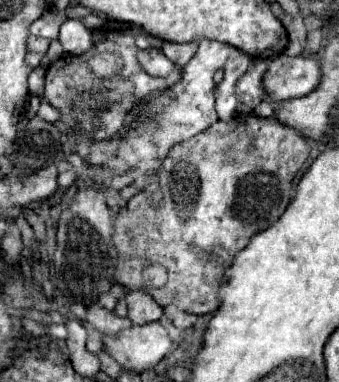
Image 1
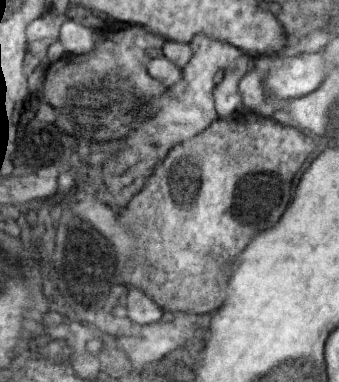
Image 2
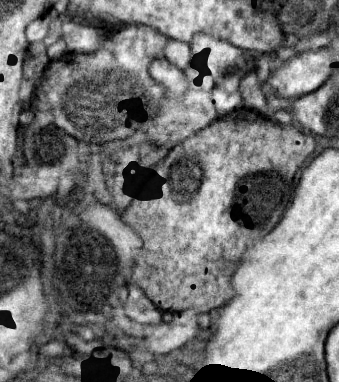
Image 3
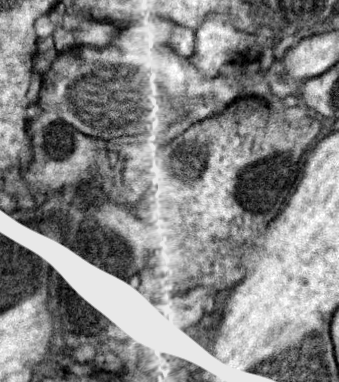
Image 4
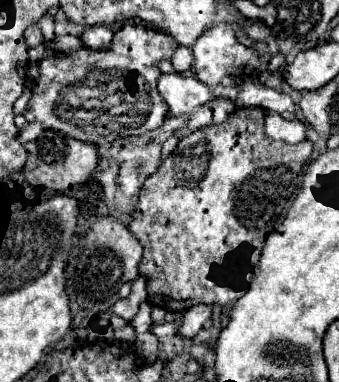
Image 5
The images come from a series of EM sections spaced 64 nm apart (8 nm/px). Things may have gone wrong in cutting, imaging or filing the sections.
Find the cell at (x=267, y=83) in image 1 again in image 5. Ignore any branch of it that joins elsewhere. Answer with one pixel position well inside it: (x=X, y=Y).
(x=314, y=69)

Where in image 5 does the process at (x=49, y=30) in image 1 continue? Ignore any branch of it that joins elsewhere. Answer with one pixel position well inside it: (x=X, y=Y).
(x=34, y=35)

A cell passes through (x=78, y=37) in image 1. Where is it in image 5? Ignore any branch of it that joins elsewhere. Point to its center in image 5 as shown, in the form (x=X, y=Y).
(x=98, y=38)

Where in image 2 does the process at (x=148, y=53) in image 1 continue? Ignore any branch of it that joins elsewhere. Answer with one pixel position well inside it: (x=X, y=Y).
(x=162, y=69)

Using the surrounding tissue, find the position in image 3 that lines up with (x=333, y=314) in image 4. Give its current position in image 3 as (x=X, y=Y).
(x=328, y=331)

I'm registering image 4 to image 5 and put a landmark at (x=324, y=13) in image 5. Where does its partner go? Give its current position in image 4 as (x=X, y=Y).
(x=327, y=0)

